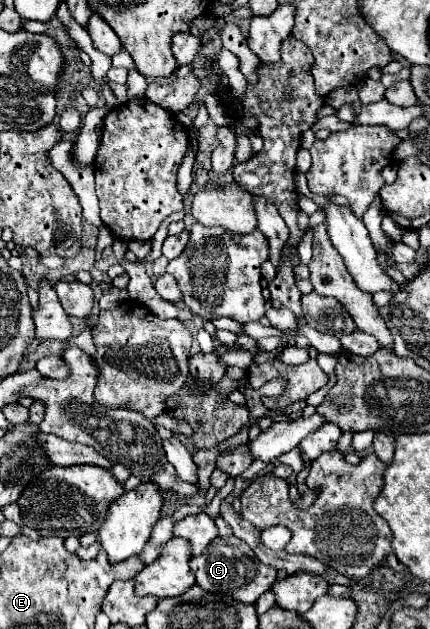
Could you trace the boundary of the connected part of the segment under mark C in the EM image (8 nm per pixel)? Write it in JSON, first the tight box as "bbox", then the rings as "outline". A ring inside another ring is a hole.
{"bbox":[191,538,277,604],"outline":[[[217,538],[213,540],[207,550],[201,556],[191,558],[191,570],[197,578],[197,584],[213,594],[227,594],[235,600],[241,600],[245,604],[255,604],[257,598],[265,592],[269,592],[277,580],[277,570],[273,566],[265,566],[261,560],[257,560],[255,552],[239,538]]]}

